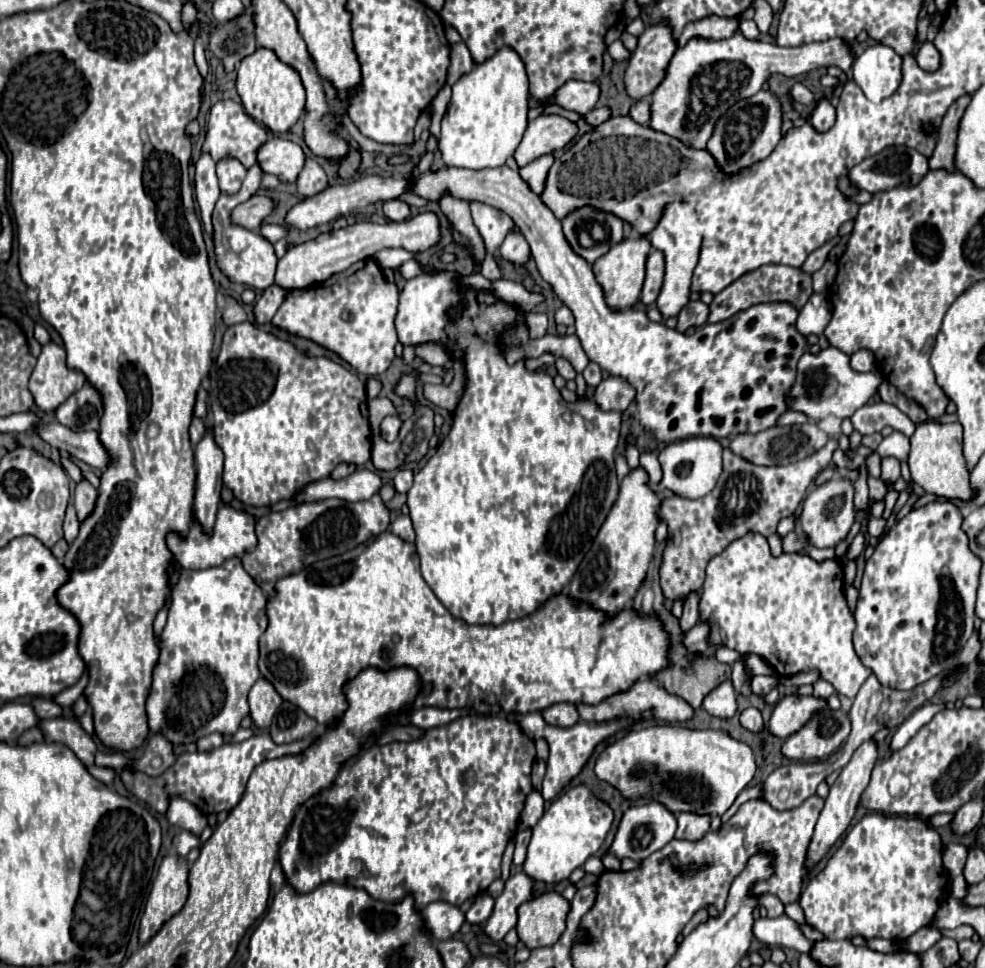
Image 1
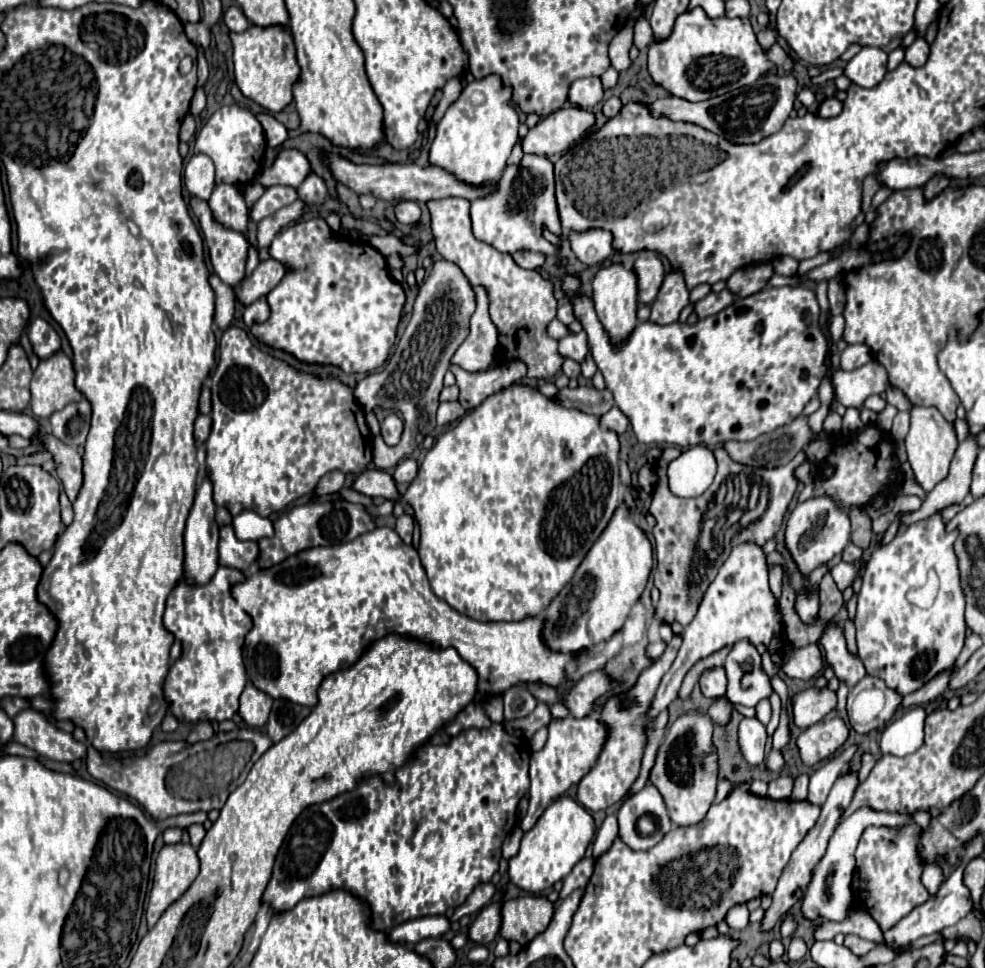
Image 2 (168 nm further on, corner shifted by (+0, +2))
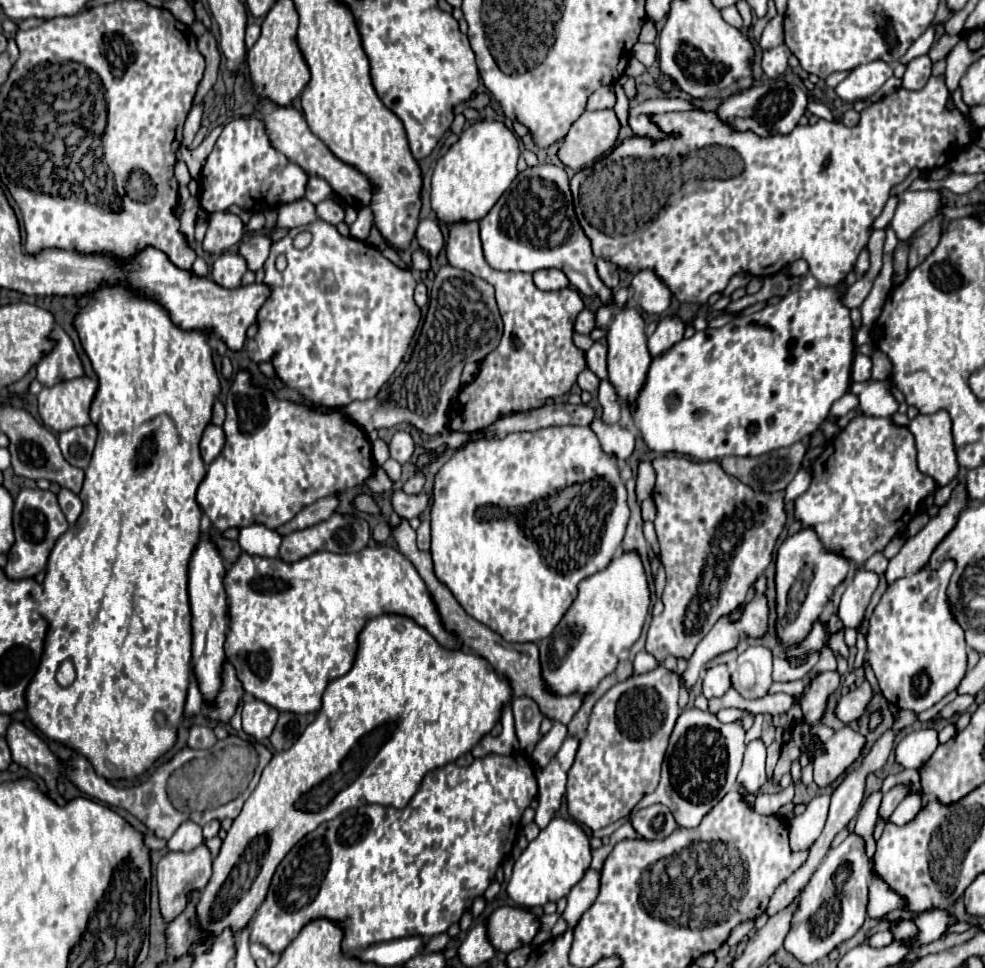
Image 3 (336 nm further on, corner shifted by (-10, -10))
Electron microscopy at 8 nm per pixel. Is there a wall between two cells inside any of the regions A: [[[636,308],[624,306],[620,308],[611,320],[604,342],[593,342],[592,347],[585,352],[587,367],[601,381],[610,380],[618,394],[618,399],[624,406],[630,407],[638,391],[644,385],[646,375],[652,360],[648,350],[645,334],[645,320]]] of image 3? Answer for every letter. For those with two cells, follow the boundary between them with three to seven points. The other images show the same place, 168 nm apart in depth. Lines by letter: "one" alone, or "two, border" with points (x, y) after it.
A: two, border (605, 341), (606, 360), (607, 378)

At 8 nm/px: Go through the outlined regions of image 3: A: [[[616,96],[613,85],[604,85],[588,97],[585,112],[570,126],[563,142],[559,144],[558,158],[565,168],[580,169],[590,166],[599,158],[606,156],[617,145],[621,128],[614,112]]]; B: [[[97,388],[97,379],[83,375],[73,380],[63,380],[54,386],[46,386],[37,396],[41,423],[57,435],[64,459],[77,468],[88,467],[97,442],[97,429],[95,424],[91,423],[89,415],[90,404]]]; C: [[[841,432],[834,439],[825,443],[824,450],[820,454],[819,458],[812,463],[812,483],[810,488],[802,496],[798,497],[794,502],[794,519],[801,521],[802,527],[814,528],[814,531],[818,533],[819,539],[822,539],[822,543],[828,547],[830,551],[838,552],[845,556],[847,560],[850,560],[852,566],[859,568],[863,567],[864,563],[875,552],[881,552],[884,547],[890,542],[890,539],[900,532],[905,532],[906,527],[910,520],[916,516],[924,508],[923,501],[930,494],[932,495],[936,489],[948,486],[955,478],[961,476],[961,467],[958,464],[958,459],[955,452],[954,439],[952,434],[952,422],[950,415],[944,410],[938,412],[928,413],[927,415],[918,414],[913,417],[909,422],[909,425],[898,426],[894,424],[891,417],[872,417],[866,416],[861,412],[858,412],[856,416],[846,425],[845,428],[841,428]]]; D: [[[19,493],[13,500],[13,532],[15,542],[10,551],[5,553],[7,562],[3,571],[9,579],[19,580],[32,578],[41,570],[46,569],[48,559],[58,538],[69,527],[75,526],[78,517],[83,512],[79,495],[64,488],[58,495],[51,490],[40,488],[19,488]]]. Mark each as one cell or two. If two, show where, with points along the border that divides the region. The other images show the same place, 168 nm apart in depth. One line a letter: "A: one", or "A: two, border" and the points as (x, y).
A: two, border (613, 109), (599, 109), (585, 110)
B: two, border (90, 423), (69, 427), (56, 434)
C: two, border (907, 427), (913, 435), (917, 467), (937, 487)
D: two, border (57, 495), (57, 504), (69, 526)

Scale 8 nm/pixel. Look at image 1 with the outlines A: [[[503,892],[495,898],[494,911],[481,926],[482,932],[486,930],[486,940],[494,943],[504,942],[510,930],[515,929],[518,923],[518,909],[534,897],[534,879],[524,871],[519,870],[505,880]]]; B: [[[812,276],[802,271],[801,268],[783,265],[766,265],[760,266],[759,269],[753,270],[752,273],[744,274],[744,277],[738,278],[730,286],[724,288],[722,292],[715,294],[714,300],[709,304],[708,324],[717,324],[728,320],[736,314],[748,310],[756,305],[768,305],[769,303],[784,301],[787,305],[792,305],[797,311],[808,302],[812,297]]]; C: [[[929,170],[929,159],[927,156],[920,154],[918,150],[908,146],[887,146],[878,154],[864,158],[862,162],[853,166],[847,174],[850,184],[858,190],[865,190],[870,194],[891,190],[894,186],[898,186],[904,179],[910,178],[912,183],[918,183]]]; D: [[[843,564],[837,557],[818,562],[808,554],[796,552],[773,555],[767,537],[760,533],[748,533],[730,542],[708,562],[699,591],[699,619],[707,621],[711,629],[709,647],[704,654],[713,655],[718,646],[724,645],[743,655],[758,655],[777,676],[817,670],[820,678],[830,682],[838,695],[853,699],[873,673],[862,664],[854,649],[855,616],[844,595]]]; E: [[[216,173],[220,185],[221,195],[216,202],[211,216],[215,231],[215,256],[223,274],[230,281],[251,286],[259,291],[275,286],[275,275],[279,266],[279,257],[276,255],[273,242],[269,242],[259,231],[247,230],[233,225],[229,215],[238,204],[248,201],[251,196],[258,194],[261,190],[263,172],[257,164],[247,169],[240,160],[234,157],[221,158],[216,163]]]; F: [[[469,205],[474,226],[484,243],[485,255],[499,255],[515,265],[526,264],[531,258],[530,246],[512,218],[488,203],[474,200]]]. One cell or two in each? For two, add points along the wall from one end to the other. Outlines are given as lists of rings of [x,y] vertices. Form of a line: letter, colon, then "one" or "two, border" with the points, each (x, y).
A: one
B: one
C: one
D: one
E: two, border (248, 169), (241, 186), (235, 193), (221, 193)
F: two, border (514, 227), (505, 235), (498, 248), (499, 254)

